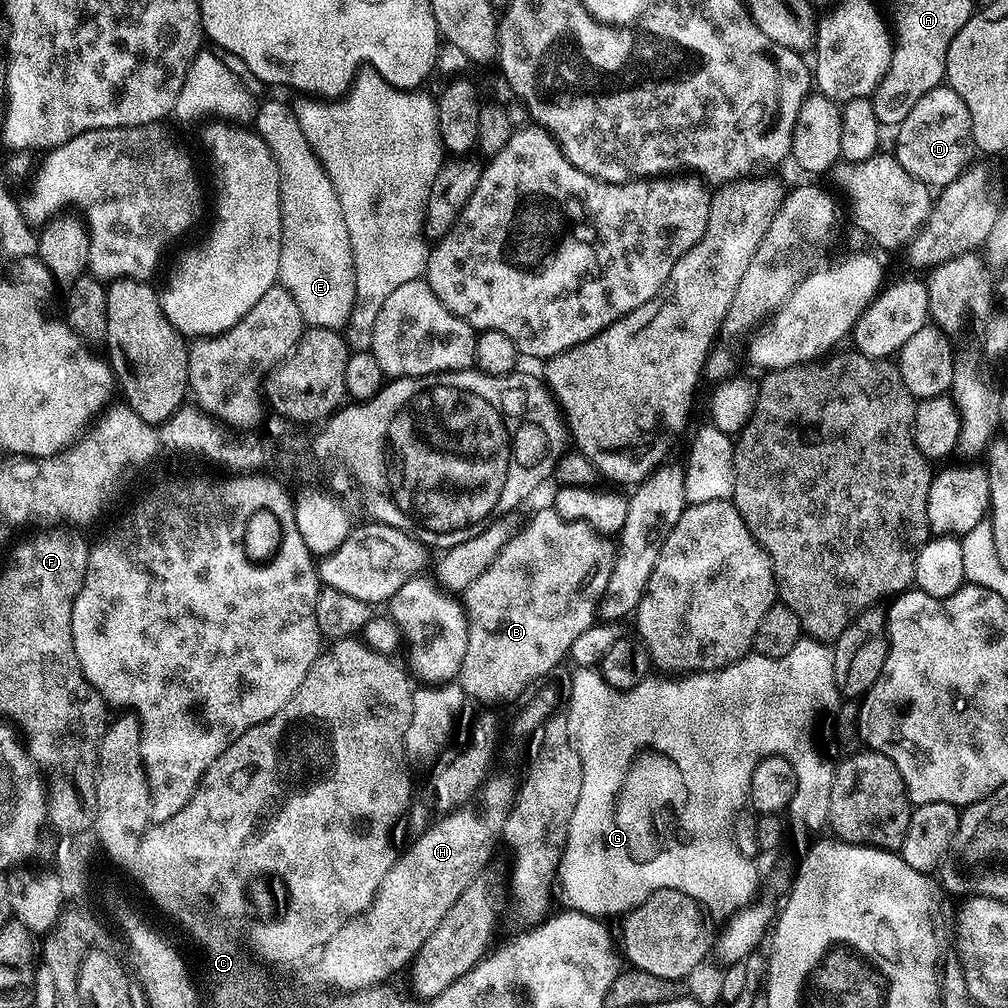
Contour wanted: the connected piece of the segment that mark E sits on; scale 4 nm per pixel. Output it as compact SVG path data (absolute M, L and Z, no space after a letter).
M268 100L265 104L263 101L256 110L254 130L266 142L266 146L271 150L280 171L280 205L282 206L282 230L284 231L284 237L282 238L282 254L280 255L279 287L289 292L294 298L294 302L298 302L298 310L302 310L302 318L308 328L343 329L354 310L354 282L356 281L356 275L354 274L354 262L352 261L352 251L350 250L350 234L346 234L346 218L342 218L342 206L338 206L338 194L334 190L326 170L321 166L320 159L316 157L315 150L310 146L310 142L306 142L306 134L302 134L300 129L300 119L298 119L291 107L287 108L280 100Z

